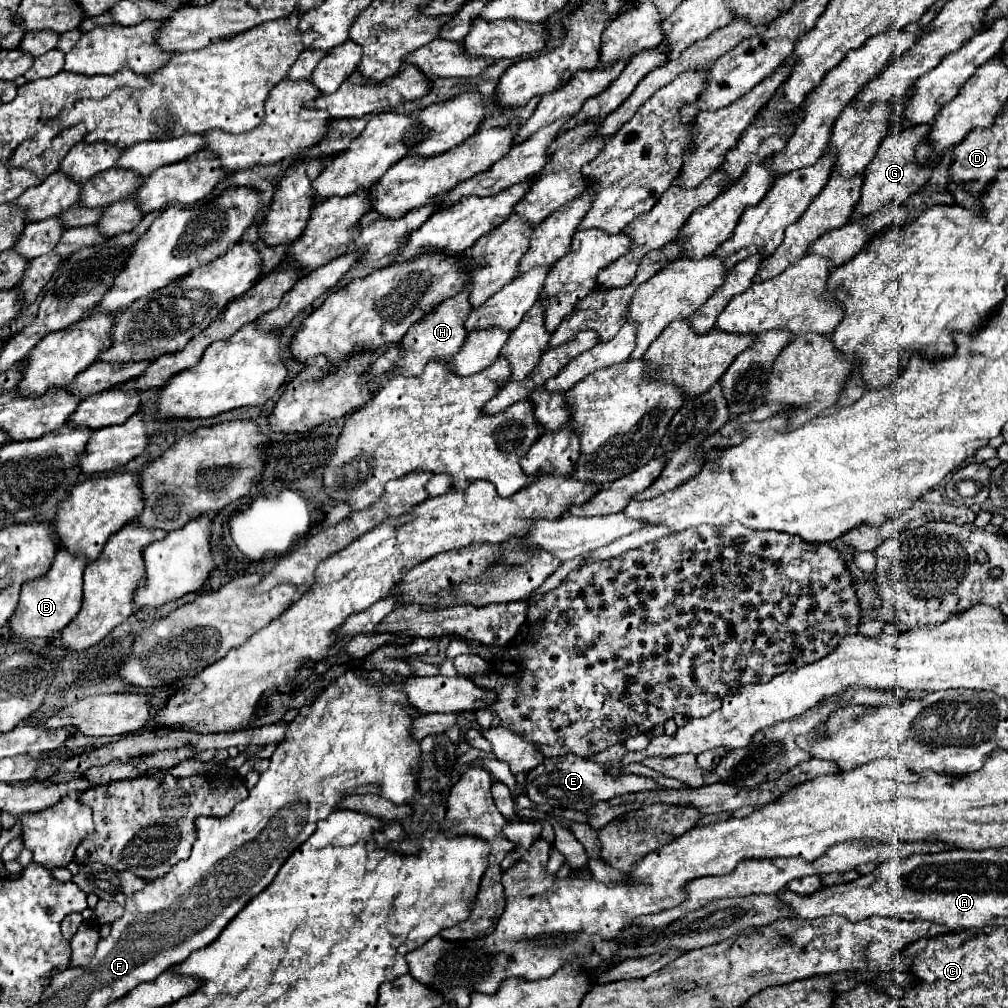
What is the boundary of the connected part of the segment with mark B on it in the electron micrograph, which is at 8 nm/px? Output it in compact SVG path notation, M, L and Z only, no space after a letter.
M60 549L52 561L52 567L44 577L30 579L22 585L20 603L8 621L8 627L14 637L32 639L32 637L52 637L62 631L68 621L76 617L82 603L82 571L88 565L84 557L76 557L66 549Z

